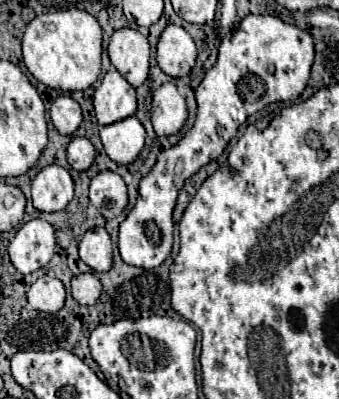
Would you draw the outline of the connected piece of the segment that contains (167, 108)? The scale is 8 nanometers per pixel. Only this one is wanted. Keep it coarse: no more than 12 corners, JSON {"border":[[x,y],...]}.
{"border":[[174,83],[154,91],[156,135],[176,135],[188,107]]}

